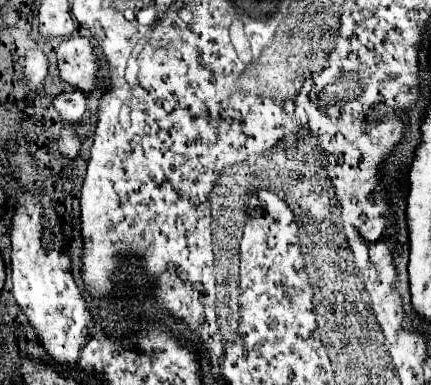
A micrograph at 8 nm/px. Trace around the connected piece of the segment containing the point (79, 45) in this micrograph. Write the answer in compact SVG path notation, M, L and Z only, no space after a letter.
M72 36L58 46L56 54L62 80L84 92L90 92L96 86L98 64L88 38Z

